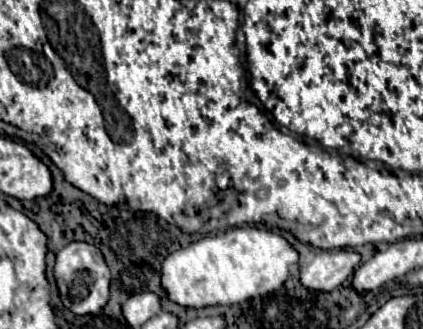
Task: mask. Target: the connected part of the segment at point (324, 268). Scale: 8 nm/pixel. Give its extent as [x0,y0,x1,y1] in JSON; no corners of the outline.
[300,249,360,291]

